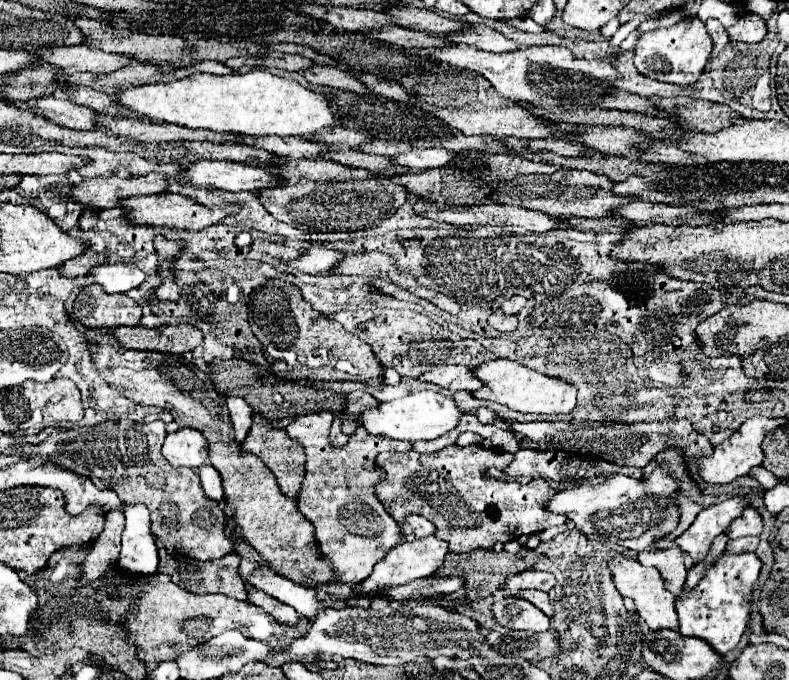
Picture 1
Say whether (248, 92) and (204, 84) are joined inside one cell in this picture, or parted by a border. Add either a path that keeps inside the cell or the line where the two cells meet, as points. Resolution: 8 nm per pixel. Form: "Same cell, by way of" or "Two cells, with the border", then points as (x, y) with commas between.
Same cell, by way of (226, 87)

